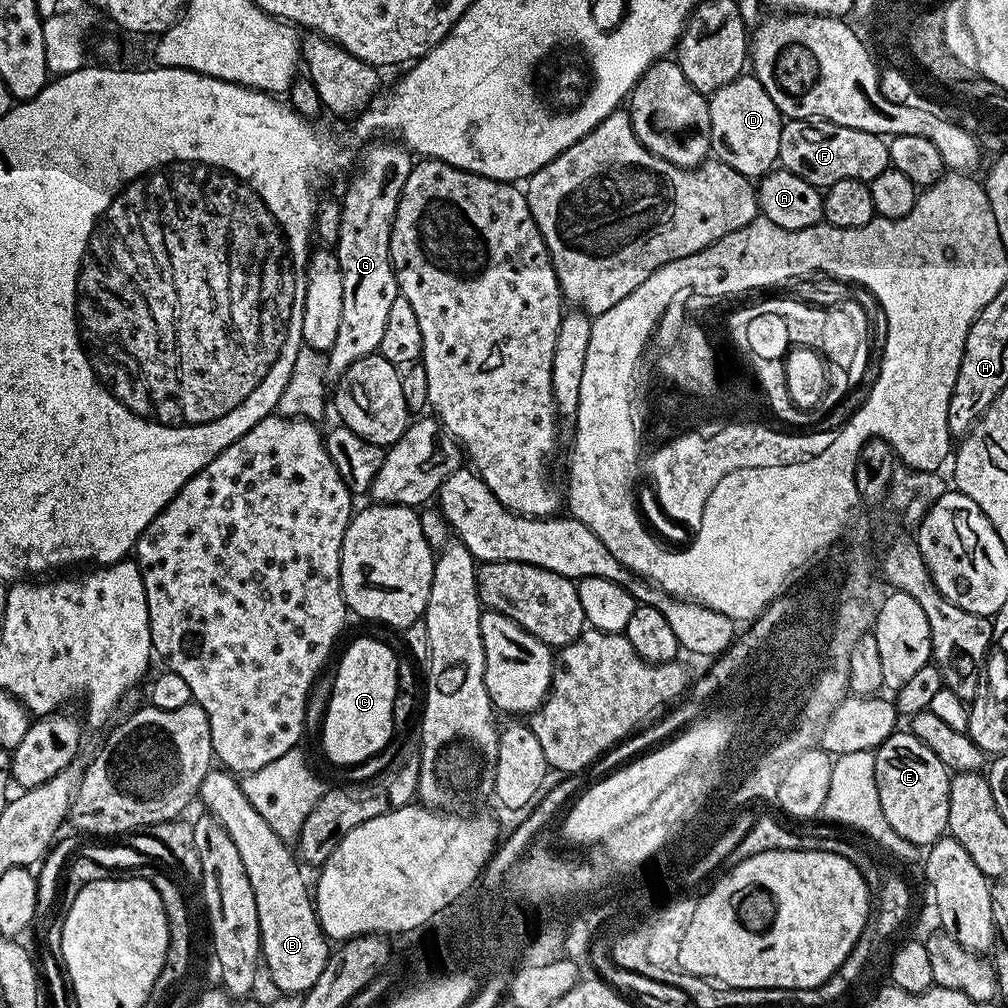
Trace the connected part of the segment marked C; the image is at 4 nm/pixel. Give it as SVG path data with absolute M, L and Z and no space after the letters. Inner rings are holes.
M364 636L344 652L336 668L328 713L324 716L324 752L336 764L364 764L394 737L392 711L396 697L398 656L388 644Z

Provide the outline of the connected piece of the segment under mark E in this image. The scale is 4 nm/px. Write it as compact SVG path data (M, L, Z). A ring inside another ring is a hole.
M897 730L893 732L886 742L875 749L876 761L876 785L878 786L878 802L882 802L882 814L886 814L886 822L890 822L892 829L900 835L903 840L910 842L913 846L927 846L939 840L948 832L948 815L950 814L950 769L948 769L918 738L908 730Z

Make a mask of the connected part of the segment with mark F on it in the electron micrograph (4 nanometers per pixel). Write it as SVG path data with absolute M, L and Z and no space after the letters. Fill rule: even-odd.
M788 120L782 130L778 164L790 174L798 174L798 178L821 190L843 180L870 182L890 167L888 140L866 130L838 126L828 120Z

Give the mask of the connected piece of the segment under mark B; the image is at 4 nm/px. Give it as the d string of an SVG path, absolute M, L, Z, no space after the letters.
M213 770L206 774L206 778L200 786L198 793L199 803L204 803L210 815L217 820L230 834L234 844L238 848L239 857L245 866L246 878L249 879L250 887L257 900L258 926L260 927L260 950L262 953L262 964L268 967L268 976L272 984L280 994L303 994L309 992L318 982L323 968L328 961L330 941L320 929L320 921L316 918L316 906L313 893L310 891L310 884L304 881L300 873L302 864L294 855L289 845L272 827L254 806L250 806L250 798L240 789L240 780L233 773L227 770Z

